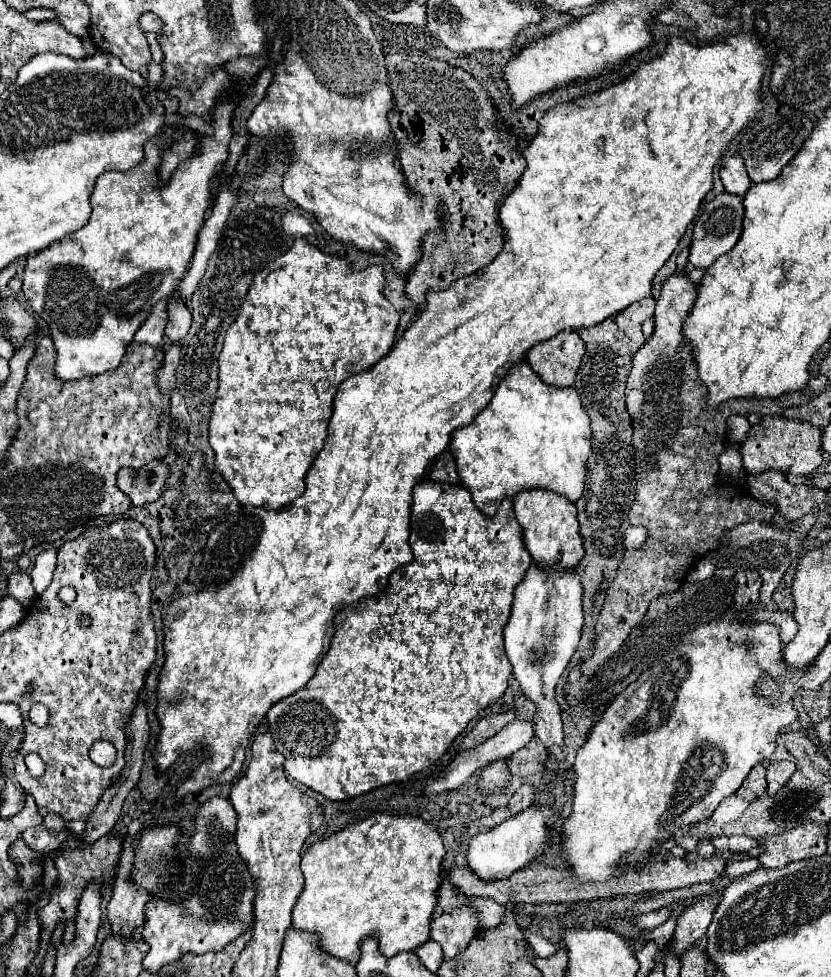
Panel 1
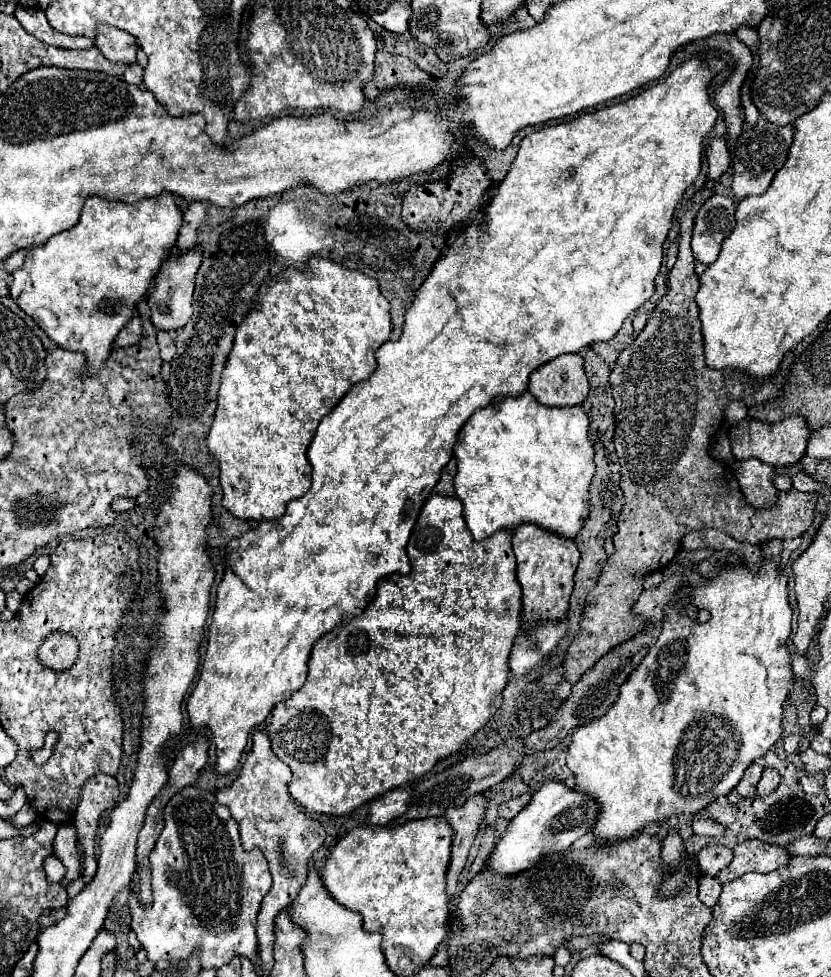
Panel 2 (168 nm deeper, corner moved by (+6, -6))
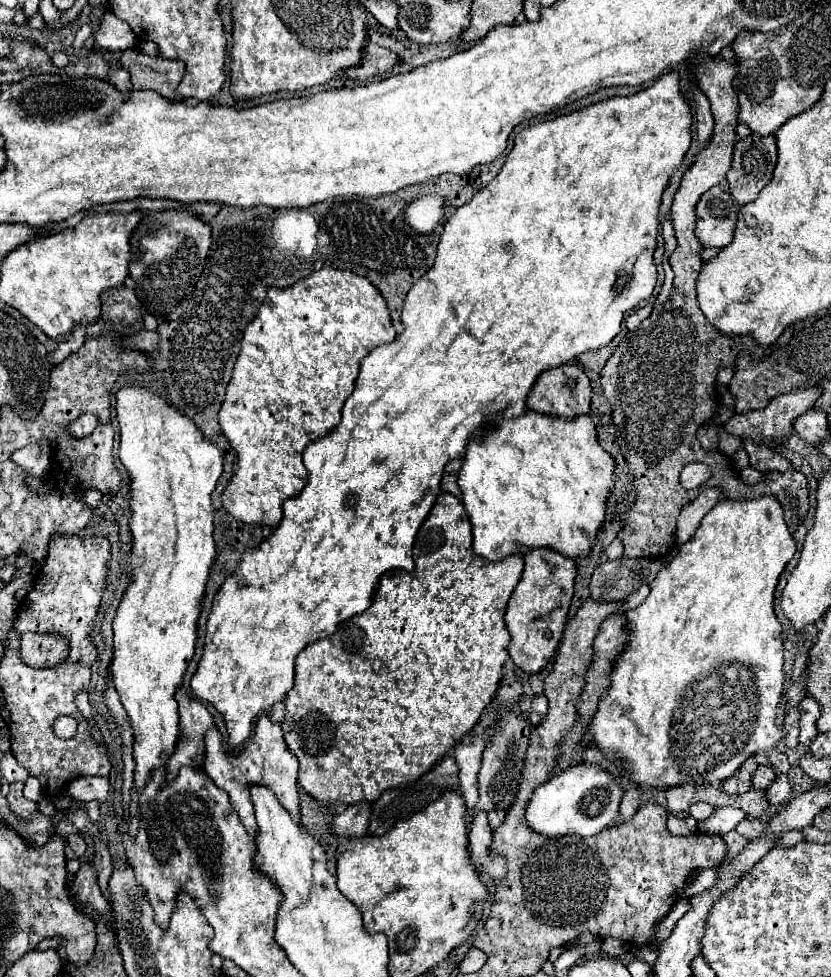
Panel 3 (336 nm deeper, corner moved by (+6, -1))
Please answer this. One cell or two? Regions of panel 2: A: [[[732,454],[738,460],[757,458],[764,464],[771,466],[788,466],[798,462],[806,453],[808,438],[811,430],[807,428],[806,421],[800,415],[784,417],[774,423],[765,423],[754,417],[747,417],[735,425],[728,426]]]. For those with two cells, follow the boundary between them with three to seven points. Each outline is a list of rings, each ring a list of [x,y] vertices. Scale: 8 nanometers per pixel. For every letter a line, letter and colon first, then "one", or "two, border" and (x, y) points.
A: one

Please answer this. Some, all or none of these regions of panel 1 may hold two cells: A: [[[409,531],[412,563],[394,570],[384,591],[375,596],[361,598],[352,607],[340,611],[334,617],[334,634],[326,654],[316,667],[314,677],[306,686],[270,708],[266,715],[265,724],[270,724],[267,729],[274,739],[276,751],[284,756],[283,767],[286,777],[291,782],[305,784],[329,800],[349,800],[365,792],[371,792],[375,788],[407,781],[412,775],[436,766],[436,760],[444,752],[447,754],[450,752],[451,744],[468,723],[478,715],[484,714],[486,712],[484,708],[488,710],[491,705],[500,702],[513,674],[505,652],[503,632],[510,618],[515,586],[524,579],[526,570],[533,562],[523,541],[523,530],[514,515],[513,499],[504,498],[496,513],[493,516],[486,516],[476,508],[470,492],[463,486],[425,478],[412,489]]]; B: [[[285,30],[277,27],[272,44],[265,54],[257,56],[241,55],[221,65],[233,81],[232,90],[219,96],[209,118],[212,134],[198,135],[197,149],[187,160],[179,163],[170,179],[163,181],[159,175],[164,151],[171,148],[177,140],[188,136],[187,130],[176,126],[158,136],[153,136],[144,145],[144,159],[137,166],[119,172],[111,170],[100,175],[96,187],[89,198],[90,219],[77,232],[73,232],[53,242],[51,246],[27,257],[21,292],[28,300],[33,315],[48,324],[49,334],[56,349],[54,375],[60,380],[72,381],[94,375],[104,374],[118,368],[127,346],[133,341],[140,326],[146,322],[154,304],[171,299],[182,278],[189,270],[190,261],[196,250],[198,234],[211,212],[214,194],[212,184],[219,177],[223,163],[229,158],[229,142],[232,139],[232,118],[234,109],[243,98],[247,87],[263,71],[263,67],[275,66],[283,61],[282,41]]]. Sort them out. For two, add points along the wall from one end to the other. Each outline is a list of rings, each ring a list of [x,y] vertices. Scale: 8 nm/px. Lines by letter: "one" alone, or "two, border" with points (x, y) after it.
A: one
B: one

